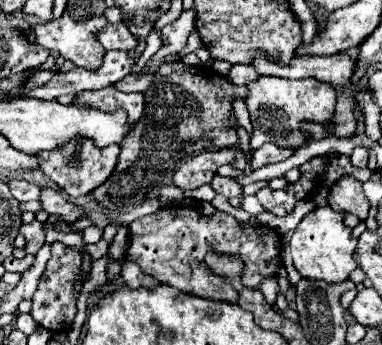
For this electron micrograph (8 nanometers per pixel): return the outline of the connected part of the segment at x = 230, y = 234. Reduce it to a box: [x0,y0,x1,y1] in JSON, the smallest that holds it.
[125,204,281,304]

